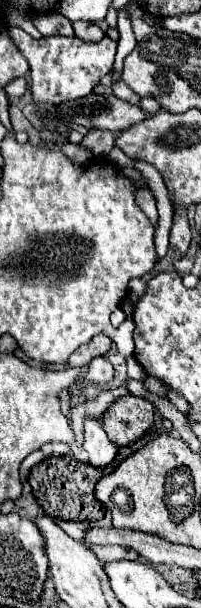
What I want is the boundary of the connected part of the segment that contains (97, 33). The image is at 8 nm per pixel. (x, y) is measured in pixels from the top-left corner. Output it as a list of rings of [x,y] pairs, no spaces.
[[[74,21],[72,27],[74,27],[74,35],[82,41],[94,43],[104,37],[104,31],[96,23],[90,23],[90,21]]]

